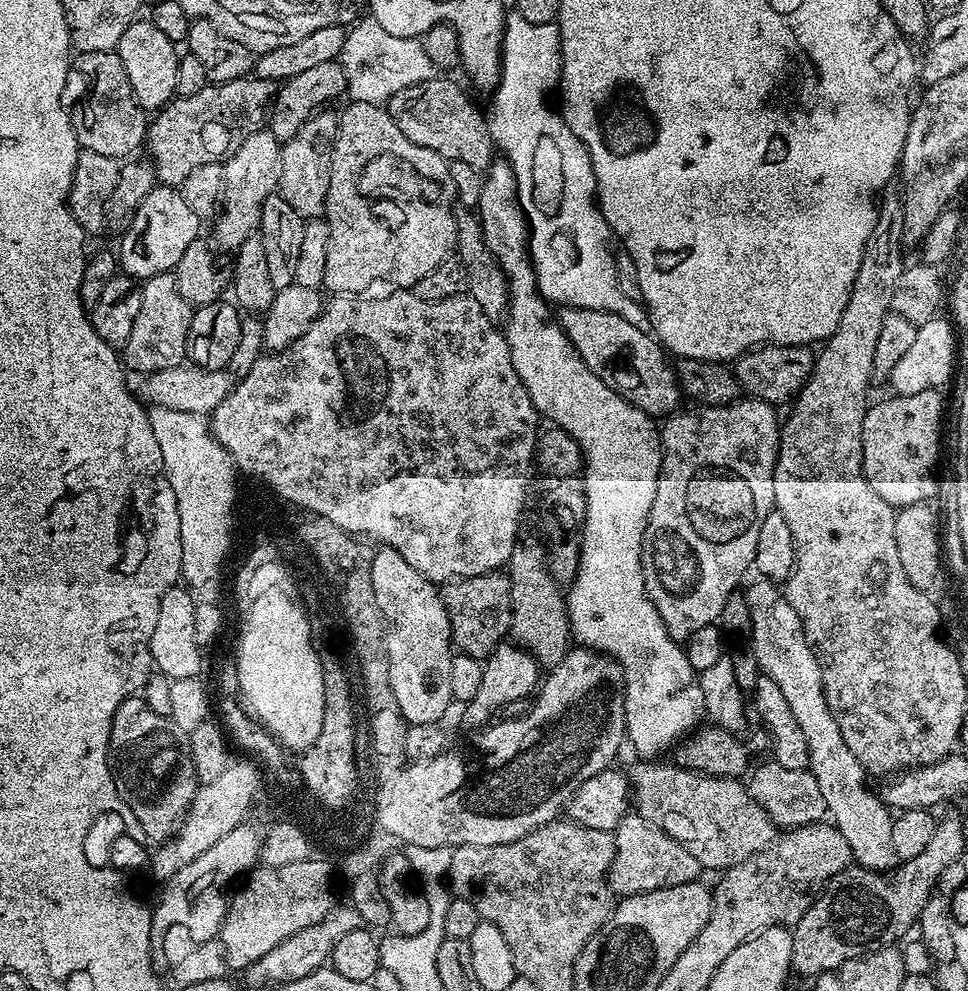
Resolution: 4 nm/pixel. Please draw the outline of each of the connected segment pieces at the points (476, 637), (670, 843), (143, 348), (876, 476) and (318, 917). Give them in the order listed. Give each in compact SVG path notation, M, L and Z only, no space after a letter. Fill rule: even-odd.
M500 572L457 578L442 588L444 609L448 612L453 645L463 655L487 658L493 648L509 635L512 614L508 606L508 578Z
M629 814L620 821L614 833L616 856L608 871L608 886L617 897L637 896L650 890L688 884L701 875L698 858L674 838L670 838L640 816Z
M160 272L139 285L138 318L130 329L130 338L122 346L122 360L129 369L147 374L170 370L170 366L185 363L188 354L188 331L194 311L193 305L178 294L178 284L172 272Z
M934 388L909 396L892 394L881 404L873 403L864 416L864 476L874 494L897 509L931 501L936 492L932 467L940 456L940 419L944 416L944 400L940 395Z
M308 860L277 868L257 867L239 885L241 888L235 889L236 896L234 892L229 899L228 913L220 927L218 941L224 949L227 967L232 970L249 968L258 958L270 954L274 946L286 942L286 938L326 919L334 910L332 870L331 863Z

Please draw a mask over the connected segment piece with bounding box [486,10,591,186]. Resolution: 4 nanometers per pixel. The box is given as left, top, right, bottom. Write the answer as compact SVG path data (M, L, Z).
M512 10L504 18L504 43L500 65L500 84L492 100L492 113L487 113L489 134L497 149L504 151L503 159L514 170L517 185L528 185L532 181L532 152L536 152L536 172L540 168L564 168L564 164L591 164L586 146L566 126L559 111L552 112L548 105L548 91L560 83L560 29L555 23L535 24L526 22L519 12Z

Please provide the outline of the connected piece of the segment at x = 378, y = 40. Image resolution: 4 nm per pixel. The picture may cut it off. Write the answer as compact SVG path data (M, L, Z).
M371 16L359 19L344 37L343 50L338 57L343 73L346 74L347 97L353 102L370 102L382 104L406 87L418 85L435 77L436 69L426 56L423 43L415 37L395 37L381 29L381 24Z

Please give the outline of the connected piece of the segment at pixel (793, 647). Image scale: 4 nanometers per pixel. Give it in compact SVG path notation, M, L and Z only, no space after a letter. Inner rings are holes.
M756 578L756 581L746 589L743 595L750 606L750 622L752 623L750 647L756 658L756 665L760 667L763 675L769 676L781 688L782 694L786 697L786 703L790 706L790 711L794 713L794 719L797 720L798 726L801 726L802 734L806 739L808 771L815 778L823 801L826 802L827 815L842 836L846 838L847 844L851 846L853 859L859 867L883 872L891 869L897 863L893 842L893 815L883 799L868 788L866 784L868 773L854 757L854 754L851 754L845 739L842 738L836 719L826 702L820 663L816 661L814 649L808 645L802 622L798 618L798 614L794 614L794 606L790 606L783 591L773 581L763 578Z

